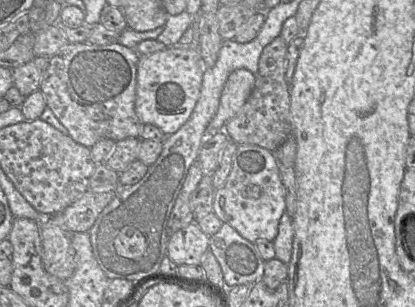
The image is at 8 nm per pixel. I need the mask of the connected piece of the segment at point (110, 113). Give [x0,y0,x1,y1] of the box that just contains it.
[39,43,143,148]

